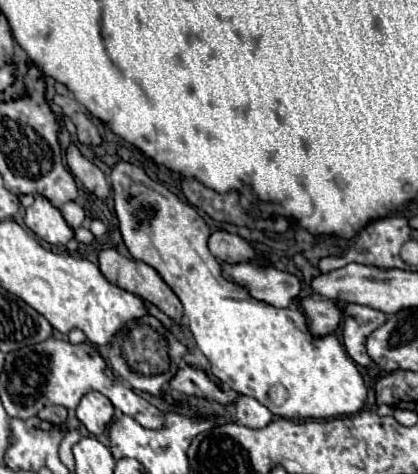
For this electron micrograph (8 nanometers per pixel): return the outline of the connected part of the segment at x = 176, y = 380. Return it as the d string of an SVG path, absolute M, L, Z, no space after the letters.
M179 366L177 374L169 380L167 384L169 390L175 392L183 392L187 396L197 396L197 398L205 398L205 400L215 400L221 404L231 404L237 396L237 392L233 390L223 390L217 388L203 370L195 370L191 366Z

